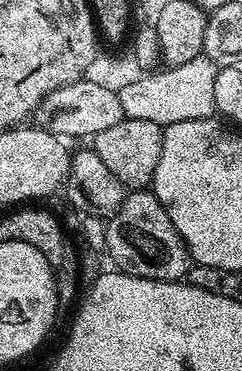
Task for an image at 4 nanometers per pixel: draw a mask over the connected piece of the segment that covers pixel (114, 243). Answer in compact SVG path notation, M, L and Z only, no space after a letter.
M133 191L108 218L105 226L107 256L116 268L133 277L152 281L181 281L188 274L191 258L179 231L167 219L163 203L152 191Z

